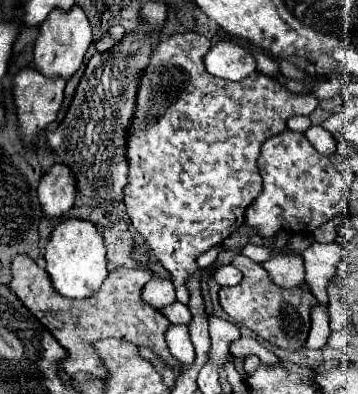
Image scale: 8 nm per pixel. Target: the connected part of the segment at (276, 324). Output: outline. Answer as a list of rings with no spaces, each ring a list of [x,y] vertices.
[[[237,254],[233,264],[239,270],[243,270],[243,282],[237,286],[229,286],[229,288],[223,286],[219,290],[219,302],[221,302],[223,310],[235,322],[247,326],[249,330],[253,330],[263,340],[267,340],[279,348],[285,348],[285,350],[299,350],[307,340],[309,310],[317,302],[313,298],[313,294],[275,286],[271,282],[267,270],[243,254]]]

